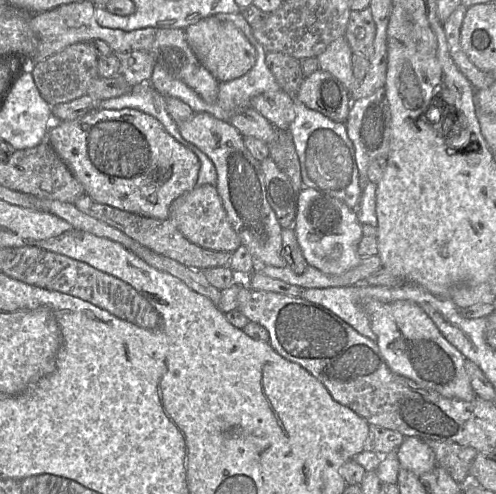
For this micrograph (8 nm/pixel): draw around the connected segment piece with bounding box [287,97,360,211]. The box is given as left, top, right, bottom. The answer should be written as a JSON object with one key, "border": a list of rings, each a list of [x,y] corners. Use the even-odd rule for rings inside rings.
{"border":[[[294,97],[295,118],[287,129],[292,135],[296,153],[300,162],[303,187],[318,190],[324,195],[336,198],[356,211],[360,202],[360,177],[355,158],[353,143],[348,137],[346,124],[337,123],[320,112],[310,109]]]}

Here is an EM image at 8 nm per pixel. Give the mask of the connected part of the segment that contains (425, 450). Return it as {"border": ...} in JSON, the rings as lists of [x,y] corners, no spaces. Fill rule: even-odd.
{"border":[[[406,437],[396,449],[398,462],[416,476],[431,471],[435,466],[435,453],[425,440],[419,437]]]}

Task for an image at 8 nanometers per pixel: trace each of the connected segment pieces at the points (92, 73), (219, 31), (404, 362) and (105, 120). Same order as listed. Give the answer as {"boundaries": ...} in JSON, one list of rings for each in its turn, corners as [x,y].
{"boundaries":[[[[75,43],[30,66],[42,98],[52,107],[87,95],[92,82],[99,77],[98,56],[88,43]]],[[[217,14],[200,19],[185,29],[186,41],[199,62],[219,82],[230,81],[246,74],[256,62],[256,49],[246,36],[231,22],[221,20]]],[[[369,300],[363,307],[377,336],[379,350],[392,372],[447,398],[471,401],[477,397],[465,371],[466,358],[441,334],[421,307],[407,300],[392,303]]],[[[132,108],[91,111],[71,121],[53,121],[47,142],[94,201],[156,219],[169,218],[171,203],[197,186],[200,161],[195,153],[173,138],[154,116]]]]}

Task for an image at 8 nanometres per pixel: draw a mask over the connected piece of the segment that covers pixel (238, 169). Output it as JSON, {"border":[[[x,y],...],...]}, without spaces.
{"border":[[[207,112],[194,113],[193,116],[177,123],[184,139],[199,148],[215,166],[217,173],[216,189],[221,197],[228,219],[237,236],[260,266],[287,266],[282,256],[282,227],[270,206],[261,170],[244,143],[244,136],[228,121],[215,118]]]}

